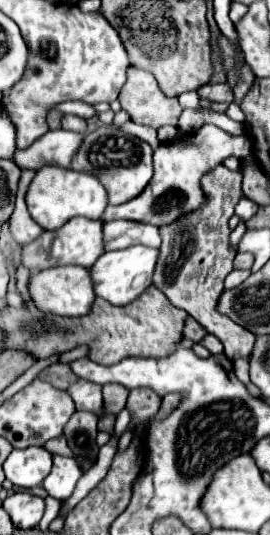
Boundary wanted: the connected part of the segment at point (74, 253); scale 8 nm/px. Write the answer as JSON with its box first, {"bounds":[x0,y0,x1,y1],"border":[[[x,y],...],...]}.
{"bounds":[23,218,105,272],"border":[[[73,218],[71,222],[67,222],[67,226],[63,226],[63,230],[55,230],[55,234],[43,232],[41,238],[23,246],[23,266],[31,268],[33,272],[53,268],[53,266],[67,266],[67,264],[91,268],[103,252],[105,252],[103,222],[91,222],[87,218]]]}

